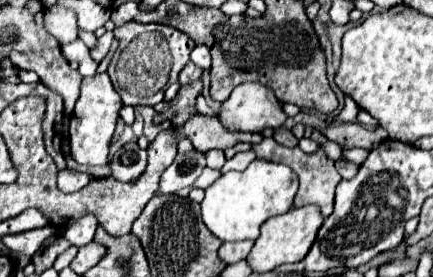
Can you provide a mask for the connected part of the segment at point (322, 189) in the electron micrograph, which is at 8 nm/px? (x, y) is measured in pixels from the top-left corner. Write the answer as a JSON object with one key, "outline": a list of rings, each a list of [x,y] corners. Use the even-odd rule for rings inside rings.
{"outline":[[[263,138],[259,144],[253,144],[253,150],[257,158],[277,162],[277,164],[287,164],[297,176],[299,176],[299,192],[295,196],[295,206],[305,206],[305,204],[319,204],[323,218],[327,218],[333,212],[333,200],[335,200],[335,186],[341,182],[341,174],[335,170],[333,160],[325,156],[323,150],[317,154],[305,154],[299,146],[297,148],[285,148],[277,144],[273,138]]]}

